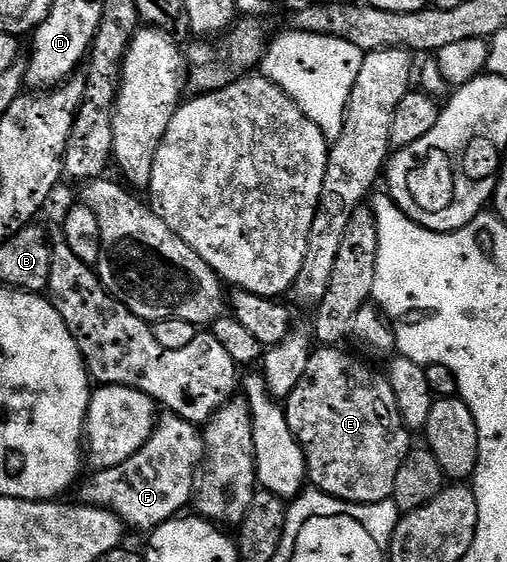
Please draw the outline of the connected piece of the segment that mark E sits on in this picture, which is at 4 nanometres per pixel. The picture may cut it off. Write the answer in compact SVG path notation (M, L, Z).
M323 345L312 350L301 381L297 381L295 390L286 396L287 424L303 450L307 478L314 490L324 491L326 495L344 499L347 503L380 503L390 500L393 485L397 485L397 472L405 457L413 450L412 432L403 423L397 409L397 397L386 374L382 370L374 371L370 362L362 358L354 359L339 350L343 349L335 345Z

